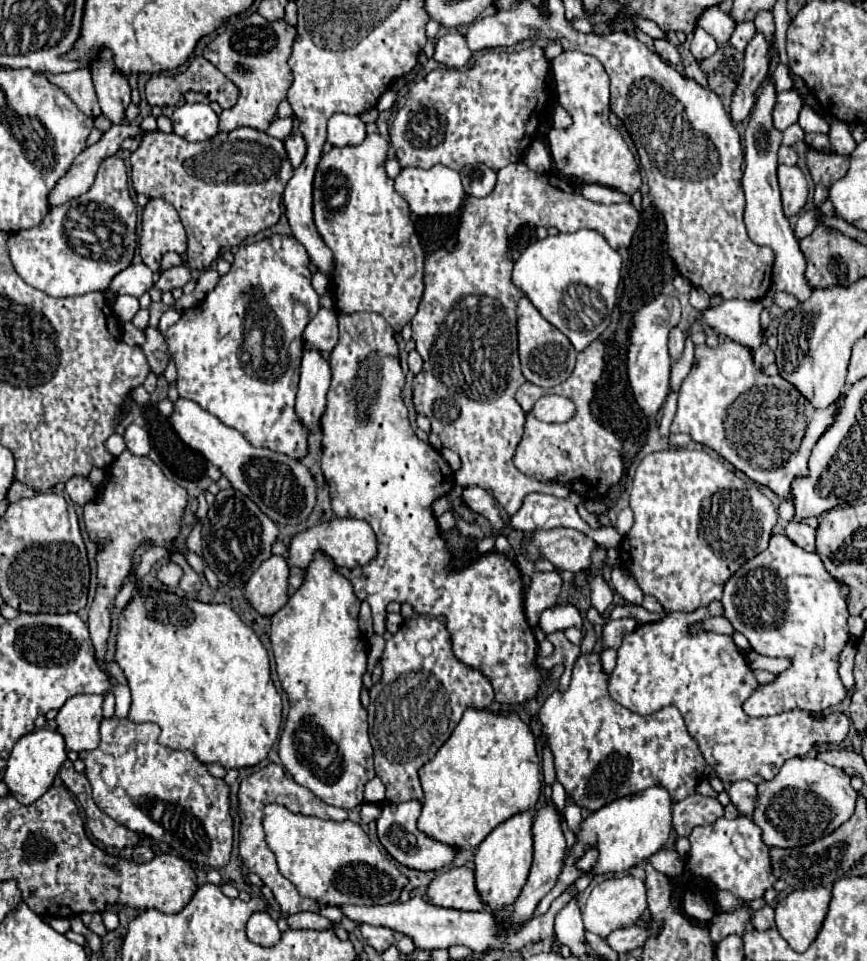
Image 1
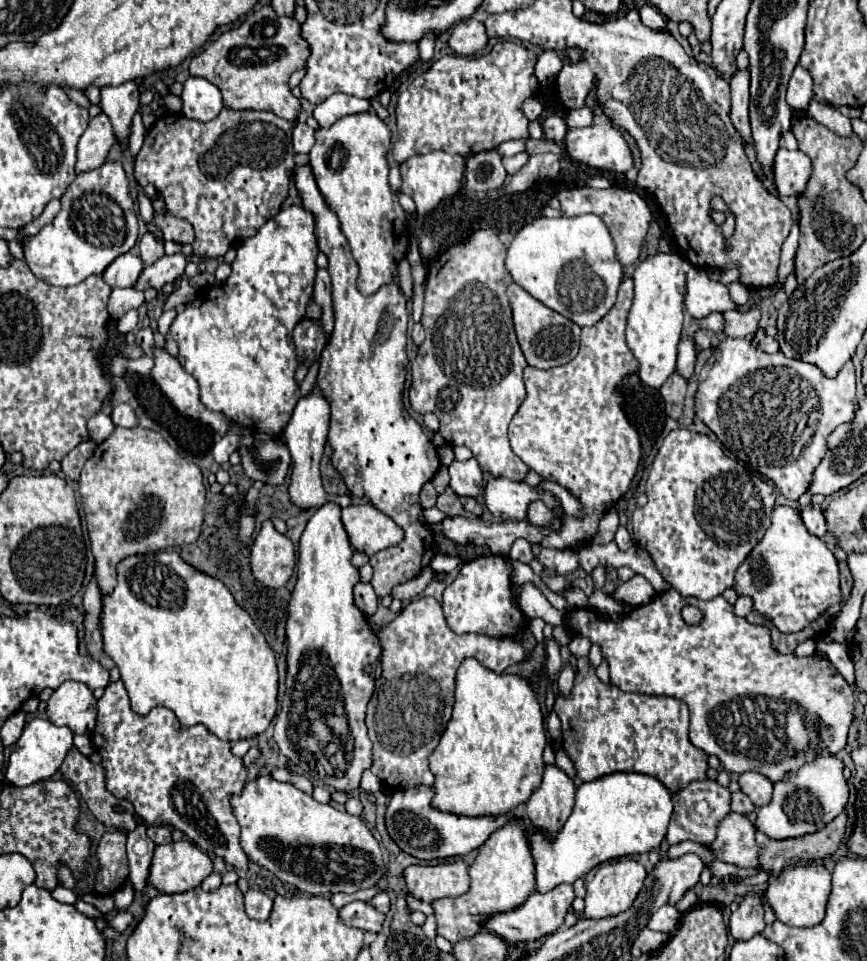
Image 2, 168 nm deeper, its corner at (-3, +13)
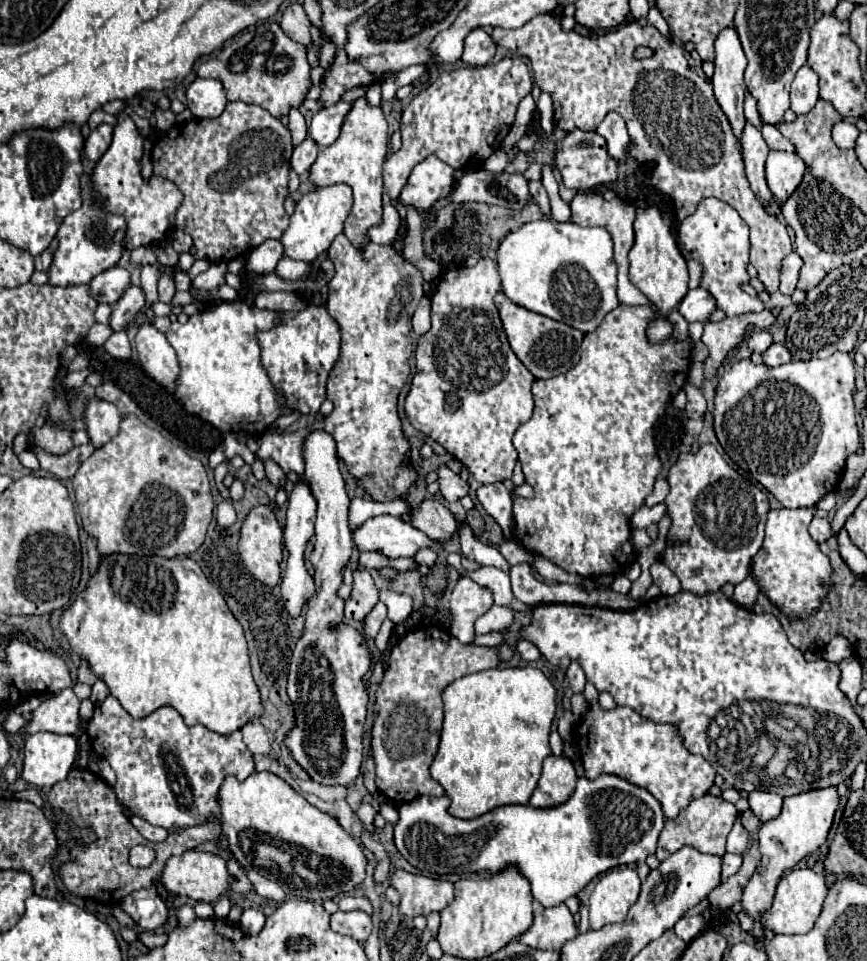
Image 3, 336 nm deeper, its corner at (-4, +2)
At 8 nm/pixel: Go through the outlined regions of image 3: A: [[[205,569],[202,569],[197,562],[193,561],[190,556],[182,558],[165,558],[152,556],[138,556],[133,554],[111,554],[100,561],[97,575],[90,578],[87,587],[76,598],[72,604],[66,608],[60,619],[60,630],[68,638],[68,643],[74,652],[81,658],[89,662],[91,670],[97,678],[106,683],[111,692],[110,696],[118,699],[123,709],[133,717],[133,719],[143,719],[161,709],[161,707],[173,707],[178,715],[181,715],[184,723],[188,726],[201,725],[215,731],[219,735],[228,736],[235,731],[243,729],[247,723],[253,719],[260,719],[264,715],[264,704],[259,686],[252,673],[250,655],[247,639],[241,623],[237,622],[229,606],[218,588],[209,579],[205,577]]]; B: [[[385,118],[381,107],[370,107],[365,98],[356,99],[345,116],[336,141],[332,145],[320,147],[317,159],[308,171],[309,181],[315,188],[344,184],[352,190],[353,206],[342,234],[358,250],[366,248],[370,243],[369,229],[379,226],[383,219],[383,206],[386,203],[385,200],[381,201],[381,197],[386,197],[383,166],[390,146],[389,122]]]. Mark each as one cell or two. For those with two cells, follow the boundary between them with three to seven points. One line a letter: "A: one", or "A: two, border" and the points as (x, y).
A: one
B: one

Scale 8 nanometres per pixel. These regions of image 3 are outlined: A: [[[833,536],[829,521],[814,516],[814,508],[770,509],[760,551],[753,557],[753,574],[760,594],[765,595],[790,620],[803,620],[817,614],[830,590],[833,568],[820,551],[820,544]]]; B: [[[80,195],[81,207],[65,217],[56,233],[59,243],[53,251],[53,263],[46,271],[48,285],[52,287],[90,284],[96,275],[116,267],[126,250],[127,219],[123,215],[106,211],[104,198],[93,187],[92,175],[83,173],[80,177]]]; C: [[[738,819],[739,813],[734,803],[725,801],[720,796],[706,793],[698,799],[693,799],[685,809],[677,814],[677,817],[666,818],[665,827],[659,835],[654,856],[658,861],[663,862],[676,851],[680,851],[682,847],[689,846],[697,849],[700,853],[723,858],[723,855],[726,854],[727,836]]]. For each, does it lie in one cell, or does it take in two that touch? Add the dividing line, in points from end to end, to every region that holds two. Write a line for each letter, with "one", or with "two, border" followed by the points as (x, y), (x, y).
A: two, border (813, 515), (807, 529), (810, 536), (819, 544)
B: one
C: one

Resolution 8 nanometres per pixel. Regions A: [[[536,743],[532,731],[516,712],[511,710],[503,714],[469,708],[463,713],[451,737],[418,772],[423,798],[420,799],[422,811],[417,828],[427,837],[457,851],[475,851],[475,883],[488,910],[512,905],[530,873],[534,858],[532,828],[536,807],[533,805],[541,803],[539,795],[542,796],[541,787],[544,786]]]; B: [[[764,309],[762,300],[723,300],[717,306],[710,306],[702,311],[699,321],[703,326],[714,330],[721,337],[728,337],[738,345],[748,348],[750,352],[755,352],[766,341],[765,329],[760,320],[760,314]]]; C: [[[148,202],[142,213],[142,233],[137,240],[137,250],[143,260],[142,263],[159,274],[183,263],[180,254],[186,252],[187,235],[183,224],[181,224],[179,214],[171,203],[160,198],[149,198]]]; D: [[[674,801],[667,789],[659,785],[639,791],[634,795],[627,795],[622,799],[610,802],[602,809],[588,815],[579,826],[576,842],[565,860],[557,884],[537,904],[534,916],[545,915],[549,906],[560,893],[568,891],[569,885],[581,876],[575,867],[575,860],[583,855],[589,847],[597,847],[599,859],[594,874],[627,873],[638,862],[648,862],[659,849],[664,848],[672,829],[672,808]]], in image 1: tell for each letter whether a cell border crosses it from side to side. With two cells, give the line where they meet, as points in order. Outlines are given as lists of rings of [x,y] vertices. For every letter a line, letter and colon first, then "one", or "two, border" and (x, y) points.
A: two, border (534, 811), (531, 809), (522, 810), (509, 816), (475, 850)
B: one
C: two, border (179, 254), (167, 251), (160, 258), (160, 271)
D: one

